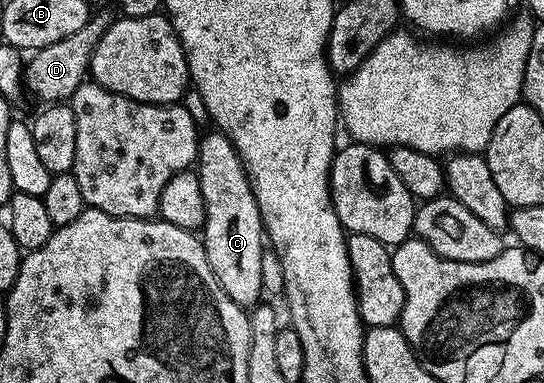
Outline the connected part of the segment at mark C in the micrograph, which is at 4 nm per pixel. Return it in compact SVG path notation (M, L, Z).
M211 132L201 136L198 154L198 176L206 207L202 230L206 259L226 295L230 295L234 303L252 307L261 300L262 255L266 248L264 224L236 148L226 134Z

